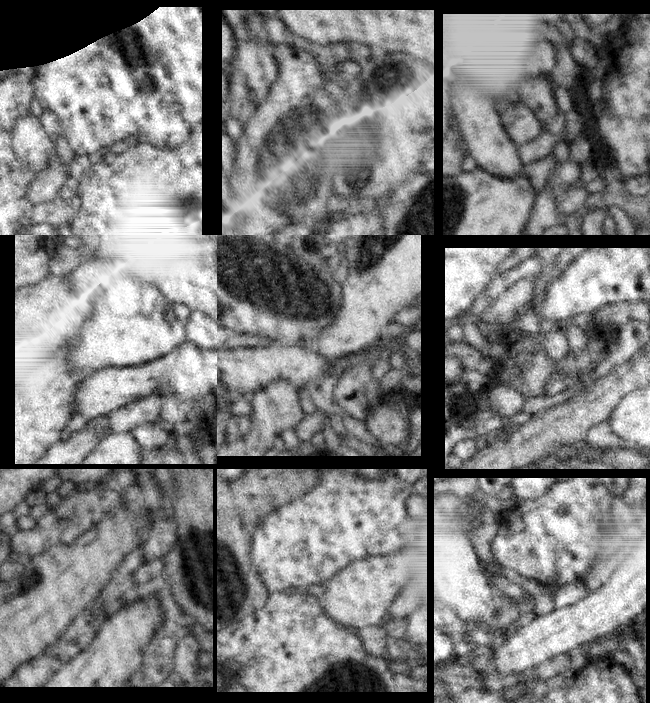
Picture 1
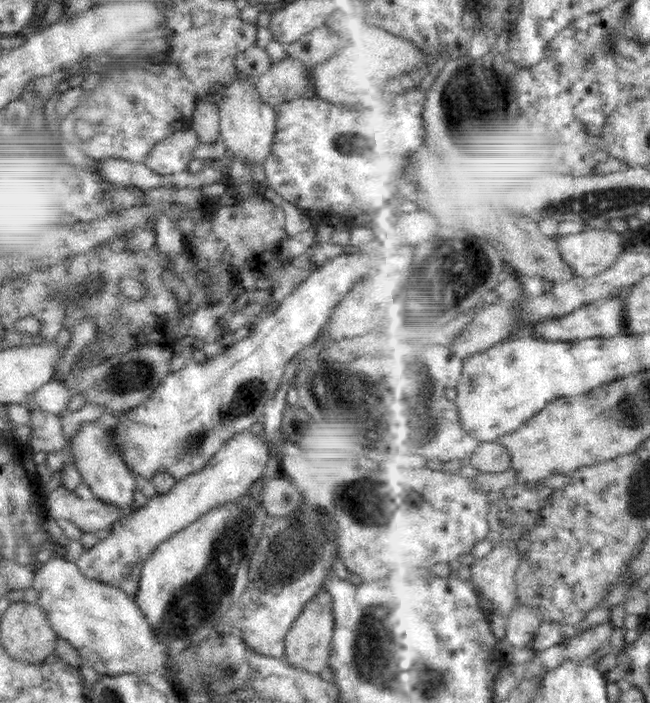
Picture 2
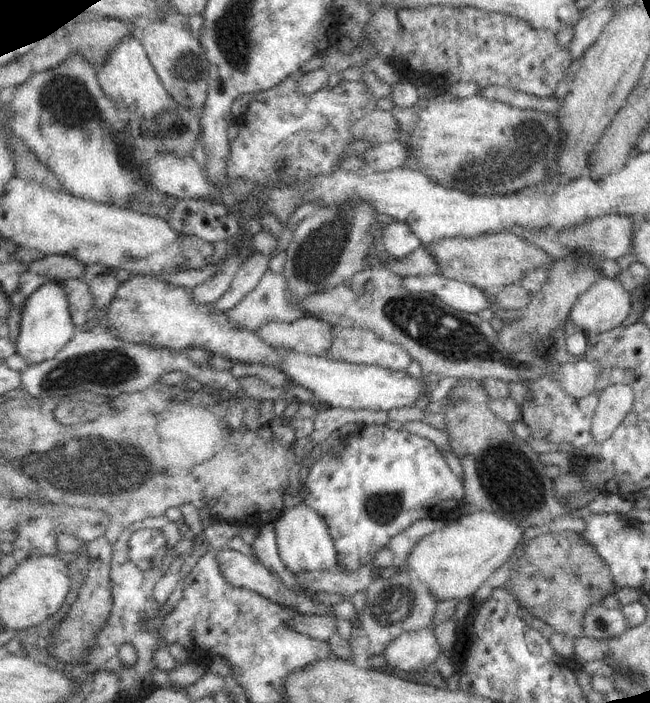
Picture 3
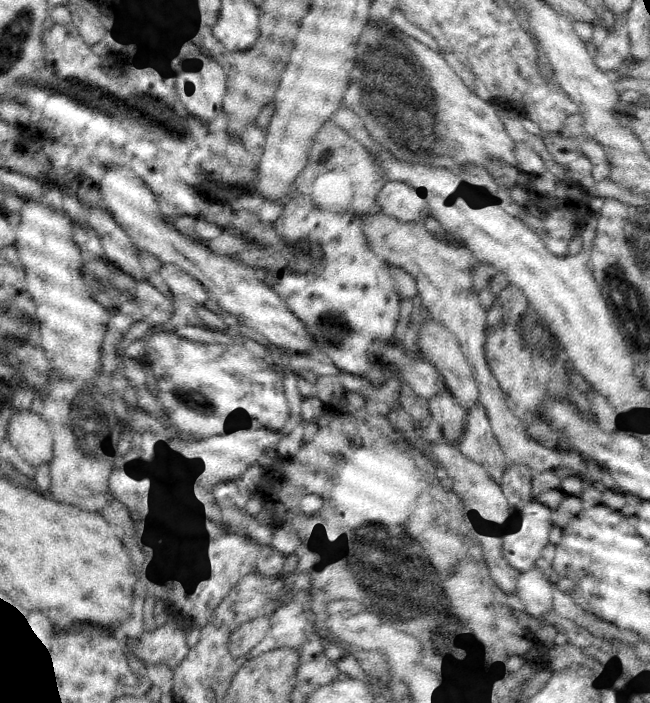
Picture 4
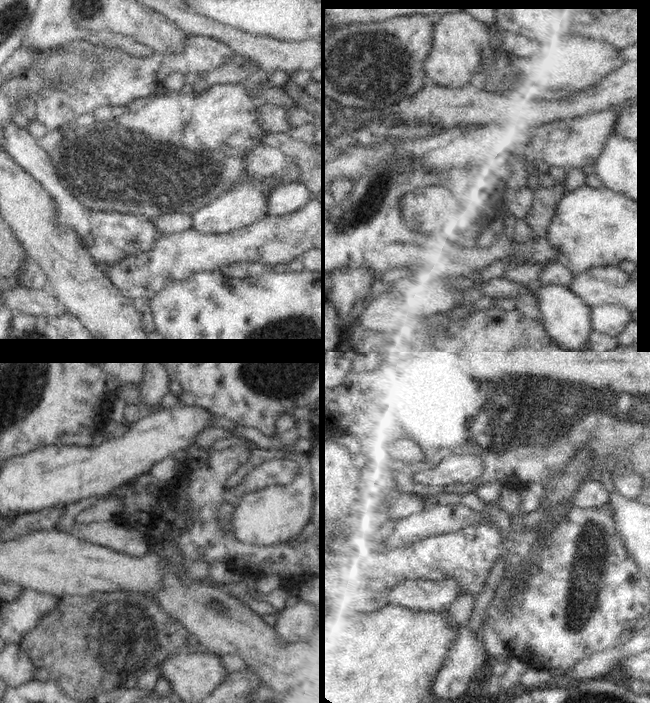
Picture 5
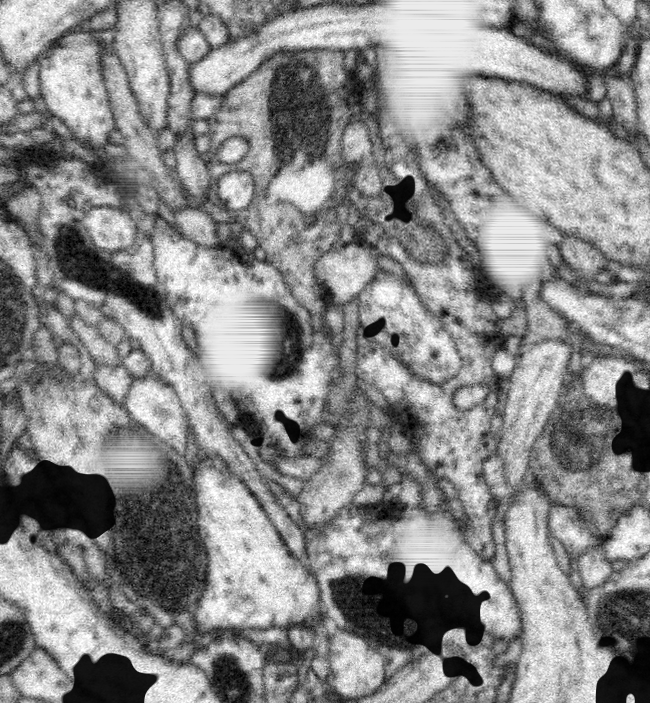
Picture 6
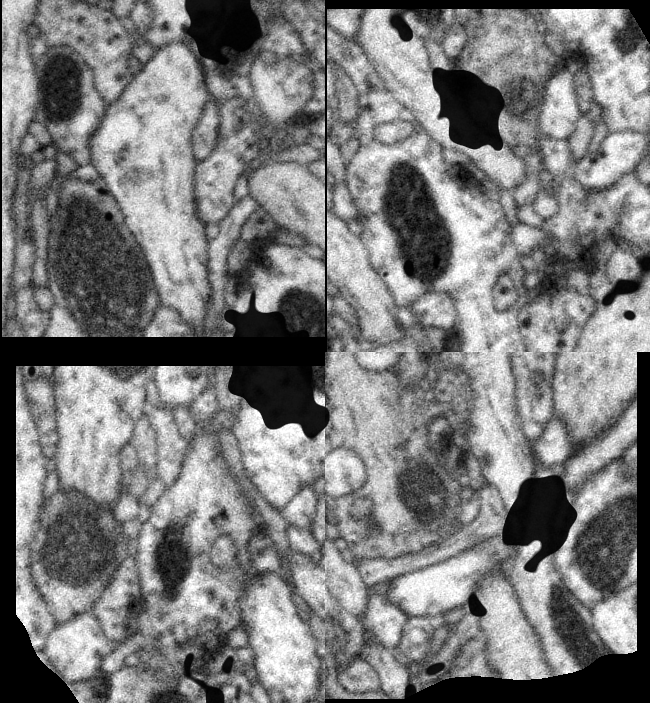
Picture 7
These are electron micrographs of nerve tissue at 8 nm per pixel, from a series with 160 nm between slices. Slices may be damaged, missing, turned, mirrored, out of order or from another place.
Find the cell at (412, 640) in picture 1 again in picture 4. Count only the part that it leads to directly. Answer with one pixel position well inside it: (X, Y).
(26, 431)

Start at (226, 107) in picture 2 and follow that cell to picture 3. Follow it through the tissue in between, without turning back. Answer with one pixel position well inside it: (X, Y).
(303, 540)

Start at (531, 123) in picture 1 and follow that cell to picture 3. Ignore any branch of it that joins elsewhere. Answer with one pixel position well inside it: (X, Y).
(63, 267)

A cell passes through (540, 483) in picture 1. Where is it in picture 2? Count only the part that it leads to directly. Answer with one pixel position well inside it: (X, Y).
(173, 154)

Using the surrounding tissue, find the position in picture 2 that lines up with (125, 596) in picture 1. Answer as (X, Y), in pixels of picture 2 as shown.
(573, 109)

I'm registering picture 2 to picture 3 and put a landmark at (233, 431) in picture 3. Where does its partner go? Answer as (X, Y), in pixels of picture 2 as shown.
(219, 284)

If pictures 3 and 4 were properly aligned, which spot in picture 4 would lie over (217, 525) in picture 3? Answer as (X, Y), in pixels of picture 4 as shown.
(282, 517)

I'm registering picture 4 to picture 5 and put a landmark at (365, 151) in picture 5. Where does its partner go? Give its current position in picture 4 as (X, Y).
(580, 287)

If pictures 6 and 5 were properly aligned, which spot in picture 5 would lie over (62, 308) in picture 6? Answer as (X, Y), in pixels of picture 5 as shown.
(362, 142)

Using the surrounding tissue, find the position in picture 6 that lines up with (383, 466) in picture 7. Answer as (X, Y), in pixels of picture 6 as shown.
(278, 166)

